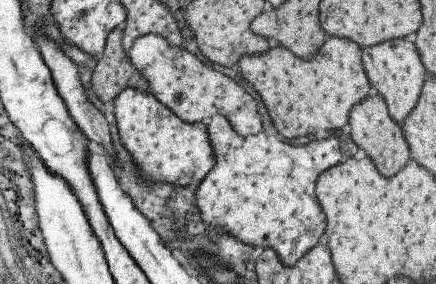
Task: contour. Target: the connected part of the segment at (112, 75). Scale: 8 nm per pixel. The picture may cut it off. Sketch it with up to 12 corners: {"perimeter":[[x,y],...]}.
{"perimeter":[[122,27],[106,37],[90,77],[110,104],[127,87],[149,91],[122,48]]}

